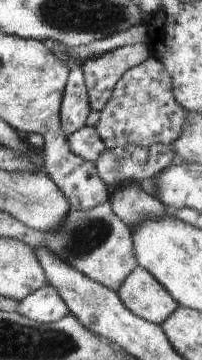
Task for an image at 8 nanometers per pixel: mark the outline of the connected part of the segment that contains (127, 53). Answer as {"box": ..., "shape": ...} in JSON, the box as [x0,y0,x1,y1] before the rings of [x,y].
{"box":[83,44,152,112],"shape":[[[128,44],[124,48],[86,61],[83,71],[91,109],[101,112],[105,108],[112,97],[115,80],[121,78],[130,68],[152,57],[149,49],[146,44]]]}

